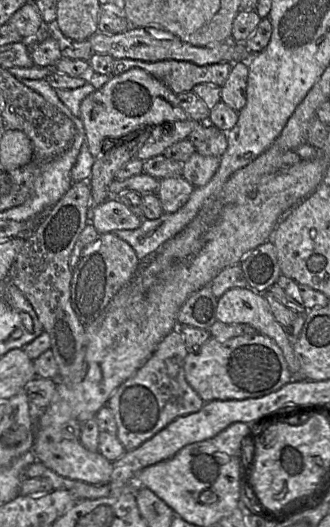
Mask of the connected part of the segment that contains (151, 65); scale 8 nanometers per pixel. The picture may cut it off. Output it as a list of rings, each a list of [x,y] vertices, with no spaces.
[[[114,59],[111,76],[120,75],[132,68],[140,68],[162,82],[176,95],[192,91],[197,84],[206,83],[222,87],[232,64],[214,63],[198,66],[188,61],[161,60],[143,62],[132,59]]]

